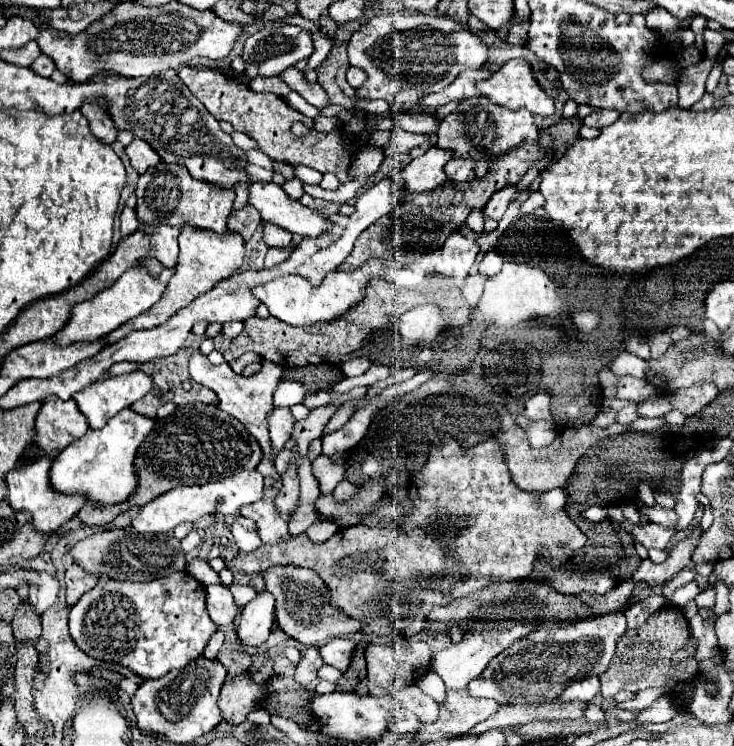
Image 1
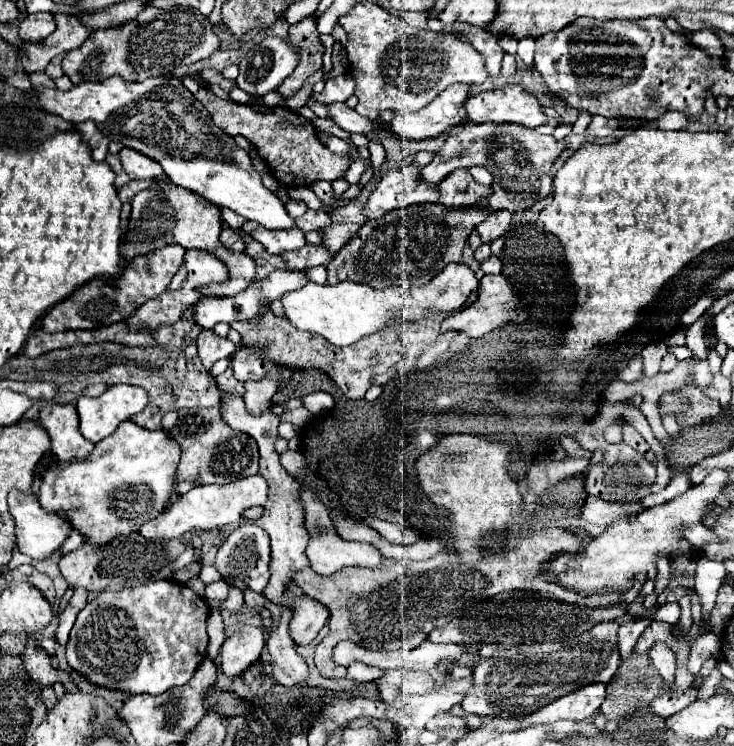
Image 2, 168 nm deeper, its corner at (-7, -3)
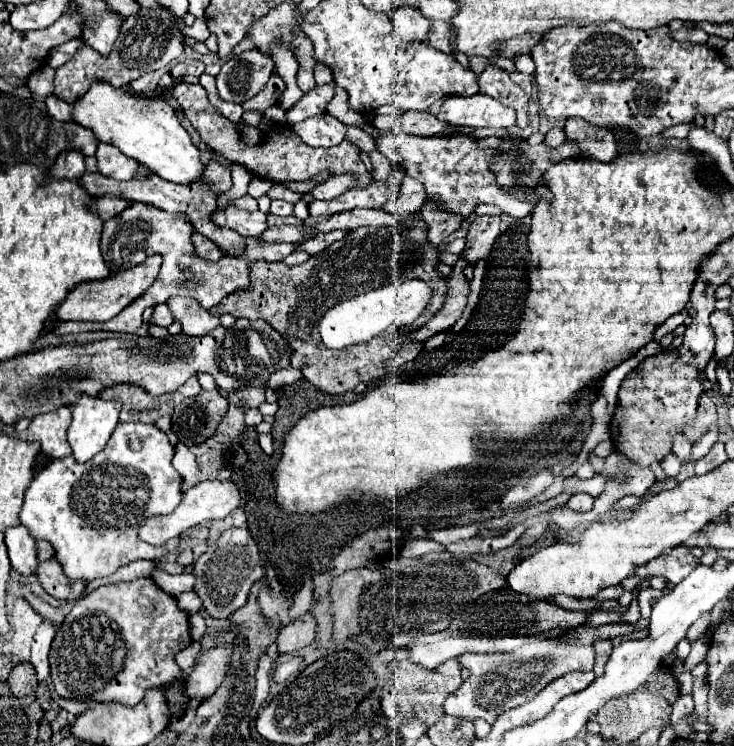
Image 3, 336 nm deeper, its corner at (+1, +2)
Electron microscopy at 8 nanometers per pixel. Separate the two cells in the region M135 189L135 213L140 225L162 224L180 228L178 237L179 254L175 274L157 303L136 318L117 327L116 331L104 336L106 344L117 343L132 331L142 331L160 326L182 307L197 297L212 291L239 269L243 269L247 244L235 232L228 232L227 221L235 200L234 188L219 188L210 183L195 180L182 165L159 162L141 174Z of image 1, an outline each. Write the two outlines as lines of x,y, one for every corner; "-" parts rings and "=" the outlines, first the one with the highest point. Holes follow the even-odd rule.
159,162
155,167
149,167
148,171
142,173
136,188
134,193
136,207
134,209
140,225
162,224
177,228
190,225
195,229
214,231
219,234
228,232
228,216
233,212
232,206
235,200
234,188
219,188
213,184
195,180
182,165
164,162
=
184,225
180,228
178,237
179,254
174,268
175,274
167,283
167,287
165,287
159,301
149,307
148,311
144,311
138,317
130,319
130,321
117,327
116,331
104,336
106,344
117,343
132,331
148,330
168,322
182,307
193,302
194,299
197,299
206,291
212,291
218,283
232,277
233,274
239,272
239,269
243,269
243,260
247,249
247,244
244,244
243,241
243,238
235,232
219,234
214,231
195,229
190,225

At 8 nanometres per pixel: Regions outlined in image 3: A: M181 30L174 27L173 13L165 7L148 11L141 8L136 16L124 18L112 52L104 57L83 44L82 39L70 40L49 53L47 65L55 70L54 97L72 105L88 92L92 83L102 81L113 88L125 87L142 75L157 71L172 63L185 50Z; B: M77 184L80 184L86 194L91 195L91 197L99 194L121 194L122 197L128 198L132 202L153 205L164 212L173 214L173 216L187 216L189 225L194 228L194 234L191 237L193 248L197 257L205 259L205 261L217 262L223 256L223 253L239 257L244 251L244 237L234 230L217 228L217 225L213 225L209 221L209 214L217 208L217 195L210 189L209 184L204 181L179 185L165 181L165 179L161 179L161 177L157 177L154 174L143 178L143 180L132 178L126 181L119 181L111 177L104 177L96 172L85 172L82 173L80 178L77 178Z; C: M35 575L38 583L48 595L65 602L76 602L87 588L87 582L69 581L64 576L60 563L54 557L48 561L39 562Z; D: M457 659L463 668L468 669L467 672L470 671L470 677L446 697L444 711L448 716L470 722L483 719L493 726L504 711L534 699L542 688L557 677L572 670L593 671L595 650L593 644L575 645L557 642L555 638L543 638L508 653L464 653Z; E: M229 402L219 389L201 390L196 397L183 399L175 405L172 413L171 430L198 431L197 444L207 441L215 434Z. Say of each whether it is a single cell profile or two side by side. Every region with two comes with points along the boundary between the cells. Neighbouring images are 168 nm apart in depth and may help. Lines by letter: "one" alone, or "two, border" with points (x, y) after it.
A: two, border (83, 44), (69, 60), (55, 70)
B: two, border (194, 232), (210, 238), (224, 252)
C: one
D: one
E: one

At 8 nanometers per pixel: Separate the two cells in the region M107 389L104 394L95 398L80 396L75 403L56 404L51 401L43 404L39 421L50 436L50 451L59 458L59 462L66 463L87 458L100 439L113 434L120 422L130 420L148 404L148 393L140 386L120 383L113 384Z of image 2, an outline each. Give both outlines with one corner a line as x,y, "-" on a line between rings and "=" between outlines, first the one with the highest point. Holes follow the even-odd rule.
120,383
113,384
107,389
101,396
91,398
84,395
80,396
75,402
79,414
80,430
84,438
94,444
113,434
120,422
130,420
134,414
139,414
148,404
148,393
140,386
=
45,402
41,409
40,424
48,432
51,440
50,451
59,458
59,462
66,463
87,458
95,444
85,439
80,430
75,403

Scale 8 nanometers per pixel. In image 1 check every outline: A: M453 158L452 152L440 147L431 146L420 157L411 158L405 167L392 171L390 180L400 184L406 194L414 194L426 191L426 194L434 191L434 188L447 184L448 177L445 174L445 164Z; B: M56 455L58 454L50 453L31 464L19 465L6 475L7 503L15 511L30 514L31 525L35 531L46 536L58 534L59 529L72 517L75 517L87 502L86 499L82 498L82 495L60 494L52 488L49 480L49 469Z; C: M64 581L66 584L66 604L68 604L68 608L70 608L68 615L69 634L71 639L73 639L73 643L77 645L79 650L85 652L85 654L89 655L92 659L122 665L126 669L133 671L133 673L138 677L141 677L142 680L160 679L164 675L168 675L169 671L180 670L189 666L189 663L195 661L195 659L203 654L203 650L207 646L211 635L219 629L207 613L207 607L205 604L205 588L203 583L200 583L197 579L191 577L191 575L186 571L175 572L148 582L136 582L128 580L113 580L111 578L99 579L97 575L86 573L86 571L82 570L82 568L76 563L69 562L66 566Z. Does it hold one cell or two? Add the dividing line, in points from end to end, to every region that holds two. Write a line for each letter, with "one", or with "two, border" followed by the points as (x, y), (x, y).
A: one
B: one
C: two, border (99, 579), (85, 594), (70, 608)

